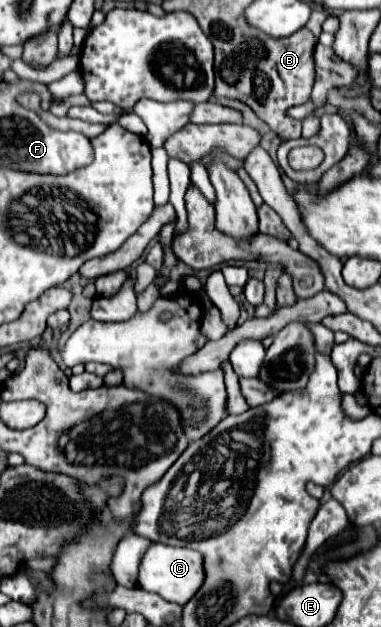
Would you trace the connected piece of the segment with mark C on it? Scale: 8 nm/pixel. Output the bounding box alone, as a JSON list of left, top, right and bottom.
[139,544,205,606]

